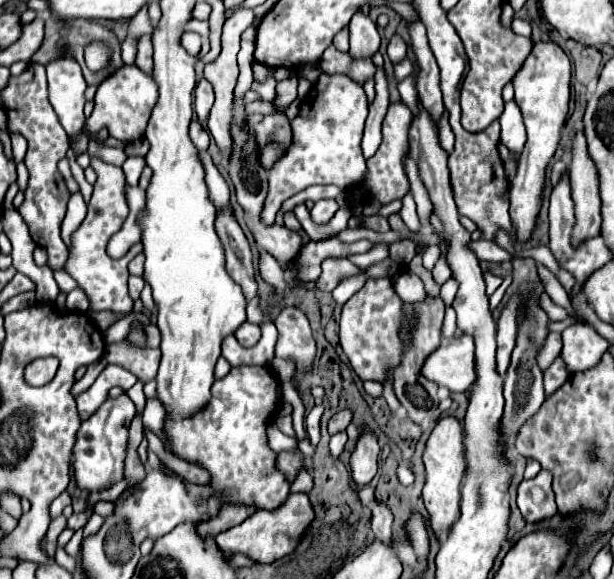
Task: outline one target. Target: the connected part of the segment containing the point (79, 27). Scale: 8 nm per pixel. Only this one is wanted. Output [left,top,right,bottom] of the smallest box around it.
[33,20,123,86]

